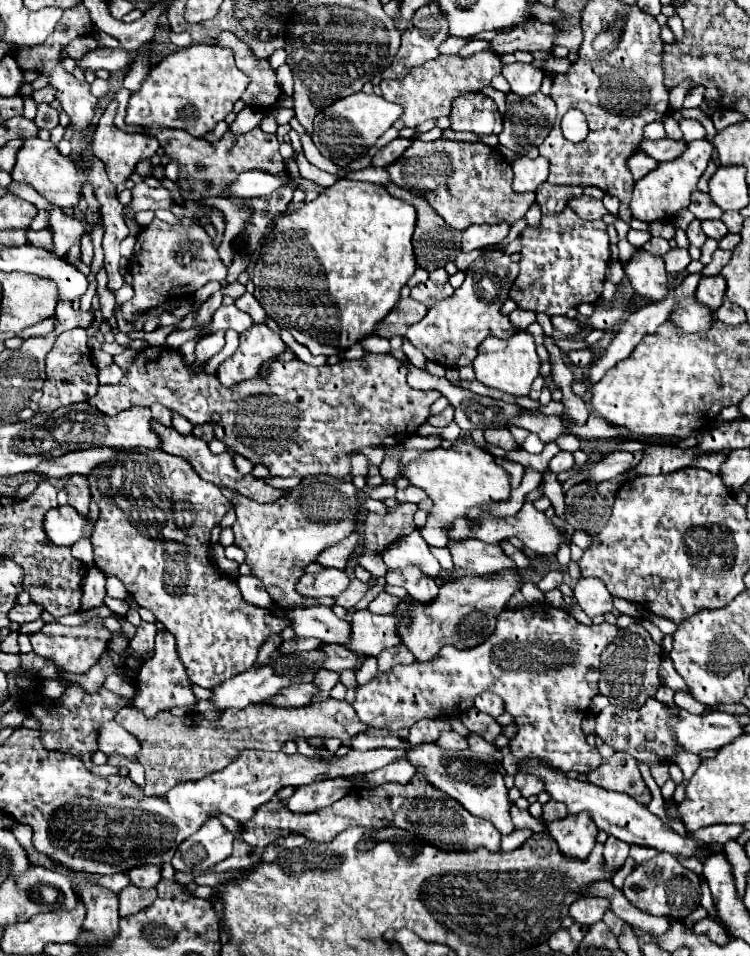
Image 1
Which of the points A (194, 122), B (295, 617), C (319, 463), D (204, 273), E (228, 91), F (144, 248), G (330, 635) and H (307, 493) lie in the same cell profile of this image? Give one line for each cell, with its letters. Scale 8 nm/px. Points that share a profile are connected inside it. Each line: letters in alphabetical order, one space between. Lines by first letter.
A E
B G
C
D F
H

